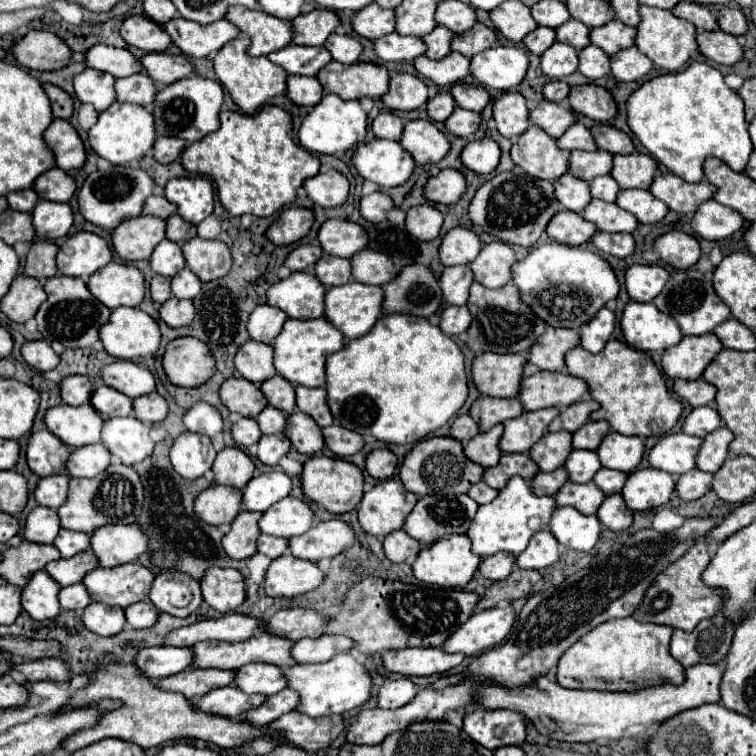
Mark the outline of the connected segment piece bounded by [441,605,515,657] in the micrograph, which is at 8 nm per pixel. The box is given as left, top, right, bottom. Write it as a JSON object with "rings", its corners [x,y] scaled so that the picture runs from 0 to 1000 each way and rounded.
{"rings":[[[676,800],[626,811],[599,840],[594,840],[583,858],[589,864],[612,864],[618,869],[639,864],[668,845],[679,821],[681,808]]]}

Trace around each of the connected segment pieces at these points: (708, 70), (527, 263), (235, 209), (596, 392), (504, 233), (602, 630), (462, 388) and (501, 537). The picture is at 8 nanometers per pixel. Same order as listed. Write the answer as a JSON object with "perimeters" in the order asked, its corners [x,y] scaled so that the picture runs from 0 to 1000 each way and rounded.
{"perimeters":[[[[925,81],[914,83],[903,94],[858,104],[829,134],[832,168],[840,176],[840,181],[858,197],[858,202],[872,216],[877,216],[885,226],[896,229],[911,242],[925,242],[930,237],[930,216],[935,208],[959,210],[959,216],[964,216],[964,221],[970,221],[970,226],[978,229],[985,224],[996,192],[988,176],[988,160],[983,144],[985,144],[983,131],[975,126],[975,120],[959,112],[956,99],[948,91]]],[[[721,321],[705,329],[692,345],[681,348],[679,374],[689,382],[694,401],[700,401],[724,430],[750,435],[766,435],[795,406],[800,406],[806,396],[819,390],[819,372],[798,340],[742,321]]],[[[353,139],[335,152],[295,147],[292,168],[266,187],[253,189],[242,200],[239,216],[247,226],[287,239],[290,263],[308,287],[324,282],[356,287],[385,271],[401,239],[419,231],[425,221],[422,208],[393,192],[385,173],[388,155],[364,139]]],[[[808,448],[798,464],[787,467],[784,472],[771,459],[761,459],[747,470],[747,480],[753,493],[776,504],[782,525],[795,536],[795,541],[787,544],[782,554],[800,554],[813,570],[824,575],[877,578],[893,565],[903,546],[903,533],[888,525],[880,501],[864,480],[861,470],[837,462],[824,451]]],[[[657,229],[642,245],[636,245],[620,271],[620,287],[626,298],[636,300],[642,308],[676,321],[702,327],[721,306],[729,287],[739,279],[739,266],[734,263],[729,239],[716,239],[694,229]]],[[[837,816],[795,824],[742,866],[737,903],[747,911],[790,914],[843,914],[843,909],[901,903],[903,882],[885,866],[888,835],[880,827],[845,824]]],[[[507,417],[496,433],[433,475],[433,533],[443,560],[512,586],[552,586],[586,565],[618,530],[615,472],[607,456],[562,419]]],[[[684,628],[676,631],[671,644],[660,649],[657,660],[634,671],[623,697],[618,702],[618,708],[626,718],[626,729],[634,737],[647,737],[660,729],[687,734],[689,729],[694,729],[702,708],[726,694],[734,671],[737,671],[737,665],[731,657],[724,657],[724,655],[713,657],[705,652],[702,642],[694,634],[689,634]]]]}

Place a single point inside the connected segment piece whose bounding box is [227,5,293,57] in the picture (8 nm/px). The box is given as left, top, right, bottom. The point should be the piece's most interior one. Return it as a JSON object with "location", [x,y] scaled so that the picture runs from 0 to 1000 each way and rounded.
{"location":[356,45]}

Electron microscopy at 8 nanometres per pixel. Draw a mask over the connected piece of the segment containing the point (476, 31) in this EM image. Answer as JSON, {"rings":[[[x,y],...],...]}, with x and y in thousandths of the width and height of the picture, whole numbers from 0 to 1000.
{"rings":[[[628,30],[620,41],[604,46],[599,52],[599,67],[607,67],[620,78],[642,65],[655,62],[655,60],[657,60],[657,44],[639,30]]]}

